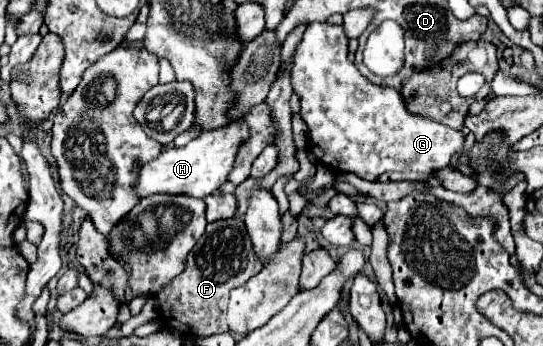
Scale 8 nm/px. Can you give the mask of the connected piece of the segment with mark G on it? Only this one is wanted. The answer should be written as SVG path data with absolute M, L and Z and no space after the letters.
M311 22L295 49L291 83L293 93L297 93L301 99L299 115L309 127L309 149L315 153L315 157L333 171L355 173L365 181L377 181L379 175L387 171L417 171L423 175L431 175L447 167L453 153L459 151L463 145L461 131L455 131L433 119L409 113L397 89L367 81L359 73L359 69L351 61L347 61L347 41L349 39L343 31L343 25Z

